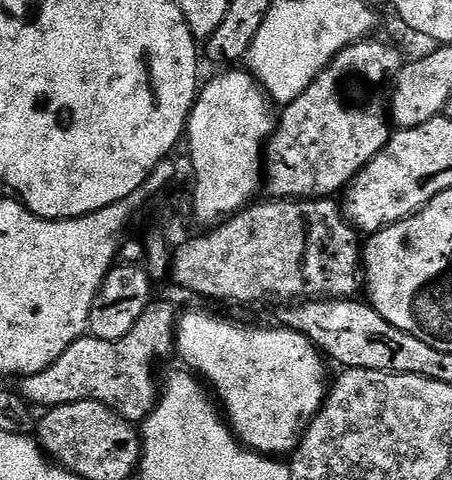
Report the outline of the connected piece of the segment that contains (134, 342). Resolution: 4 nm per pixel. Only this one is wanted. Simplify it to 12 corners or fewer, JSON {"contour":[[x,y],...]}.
{"contour":[[151,303],[120,340],[82,336],[17,391],[39,410],[101,402],[132,422],[155,409],[151,371],[177,311]]}

